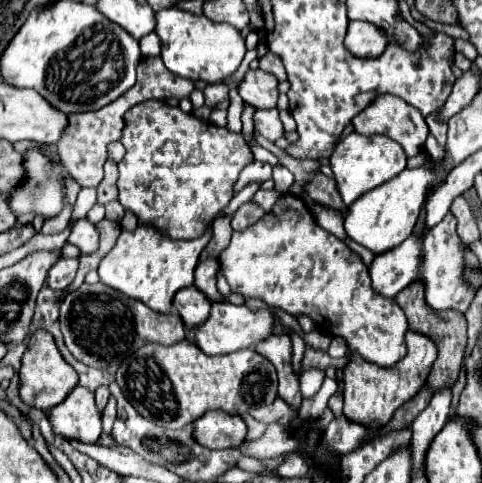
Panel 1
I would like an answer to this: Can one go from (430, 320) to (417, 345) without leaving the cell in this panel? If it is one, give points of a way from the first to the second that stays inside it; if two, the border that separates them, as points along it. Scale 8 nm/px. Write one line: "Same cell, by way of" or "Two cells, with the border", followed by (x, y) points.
Two cells, with the border (410, 331), (431, 339), (438, 350), (438, 356), (433, 364), (430, 376), (427, 378), (426, 387)

